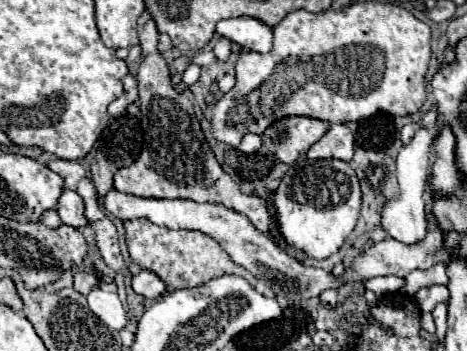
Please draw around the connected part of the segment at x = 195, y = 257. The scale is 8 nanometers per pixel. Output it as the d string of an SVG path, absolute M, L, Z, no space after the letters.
M142 218L142 220L126 220L124 230L126 230L126 244L128 244L128 252L130 252L132 260L136 264L156 272L172 290L194 288L198 284L206 284L206 280L214 280L214 278L224 276L224 274L234 274L234 276L246 278L262 296L274 298L272 288L258 282L246 268L236 266L228 258L228 254L220 248L220 244L210 236L202 234L202 232L170 230L170 228L154 226L146 218Z

